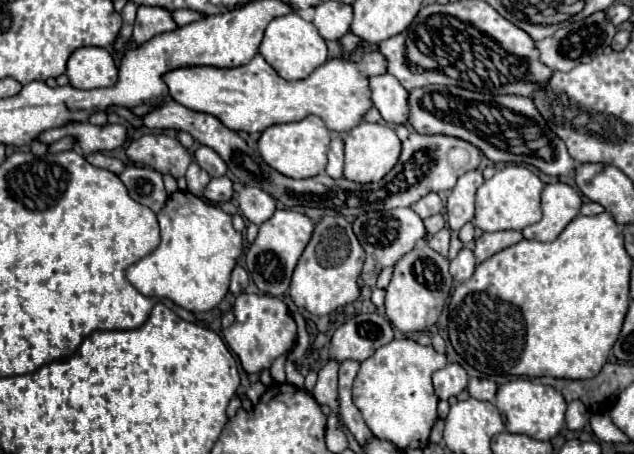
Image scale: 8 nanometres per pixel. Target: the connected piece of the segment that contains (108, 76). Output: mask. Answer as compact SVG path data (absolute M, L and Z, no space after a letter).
M80 47L76 49L66 67L70 85L76 89L112 87L118 81L118 67L108 49Z

